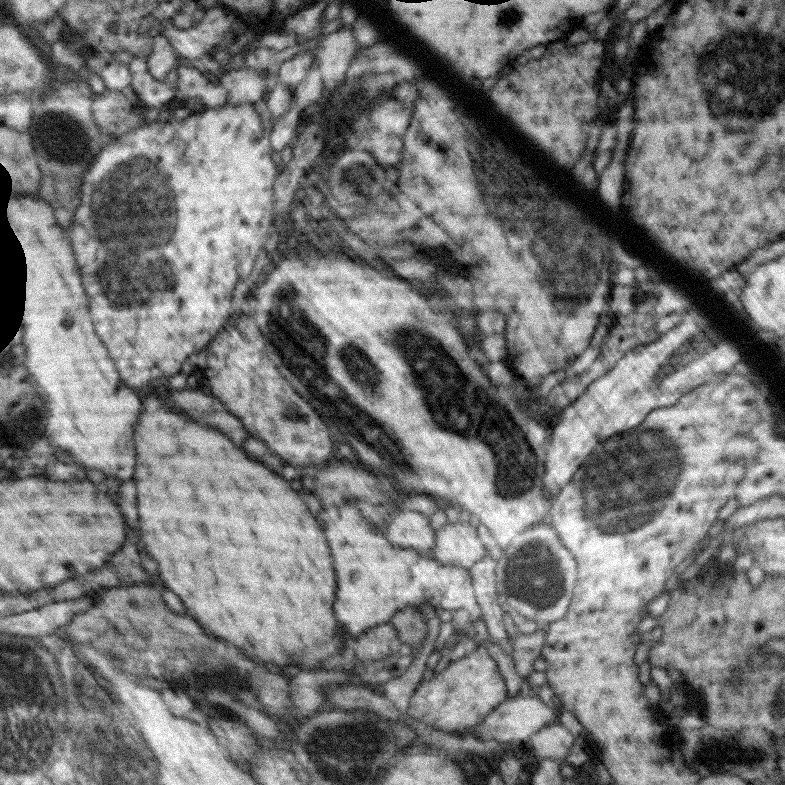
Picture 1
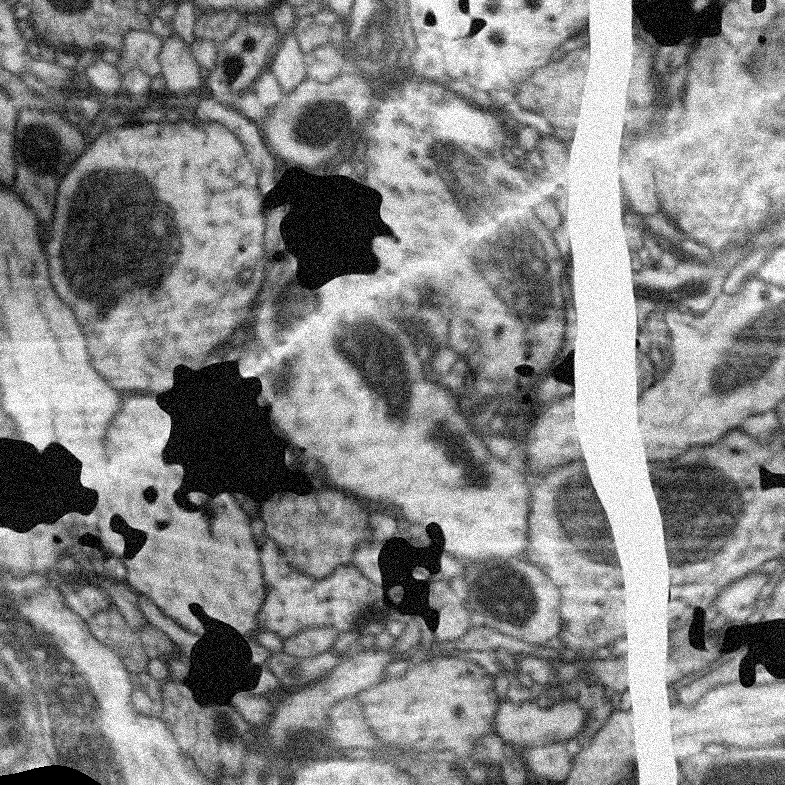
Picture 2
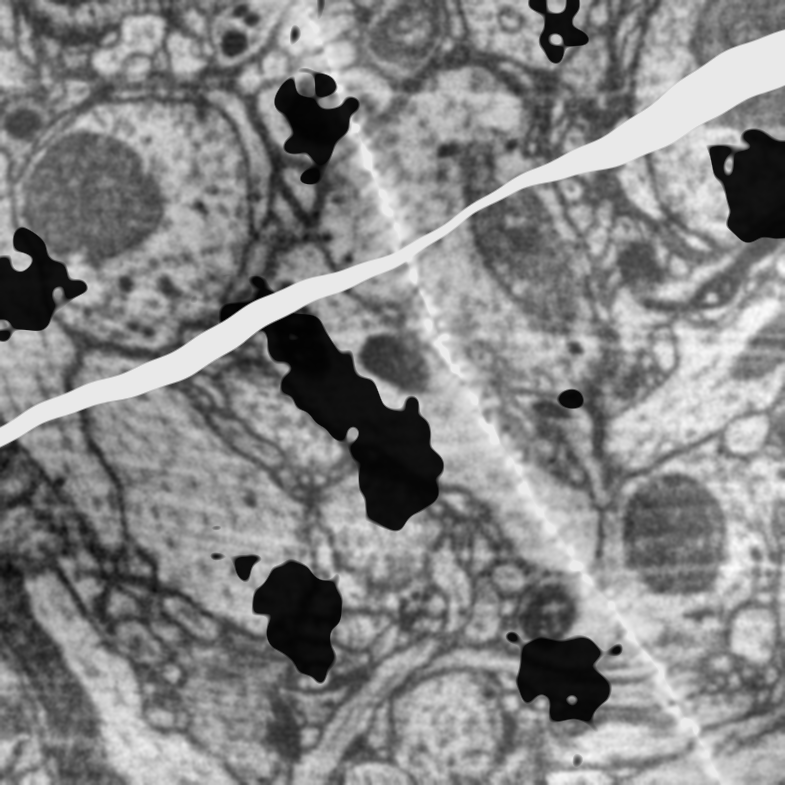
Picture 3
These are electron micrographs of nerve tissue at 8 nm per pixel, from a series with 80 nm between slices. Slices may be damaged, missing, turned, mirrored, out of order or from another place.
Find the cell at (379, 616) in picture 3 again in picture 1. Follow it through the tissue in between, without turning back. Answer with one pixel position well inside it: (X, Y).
(379, 641)

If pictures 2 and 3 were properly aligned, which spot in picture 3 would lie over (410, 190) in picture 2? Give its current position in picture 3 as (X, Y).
(417, 198)

